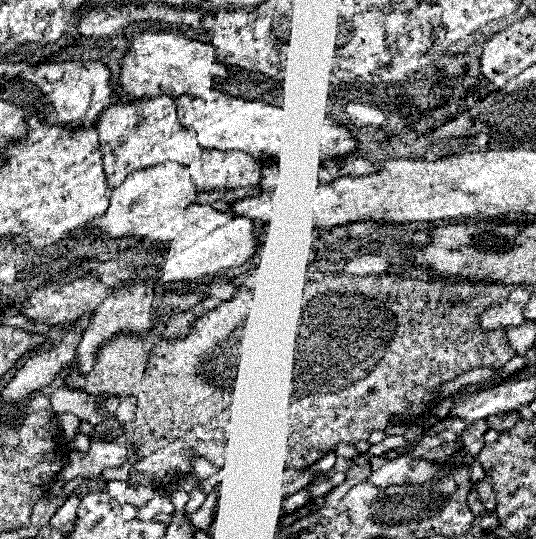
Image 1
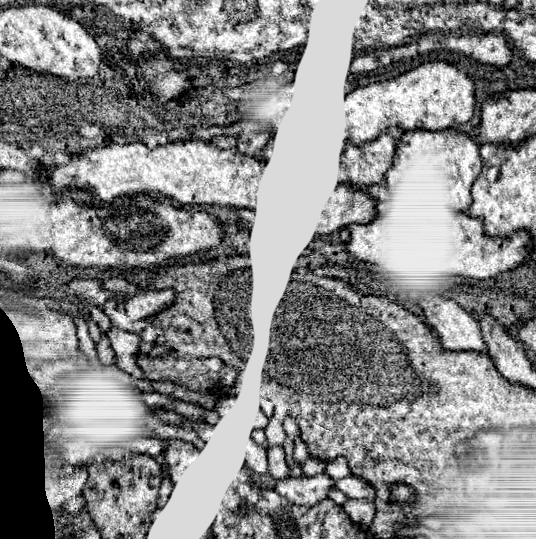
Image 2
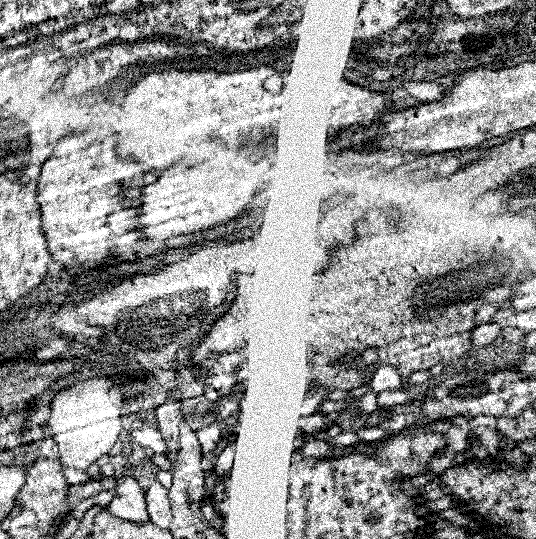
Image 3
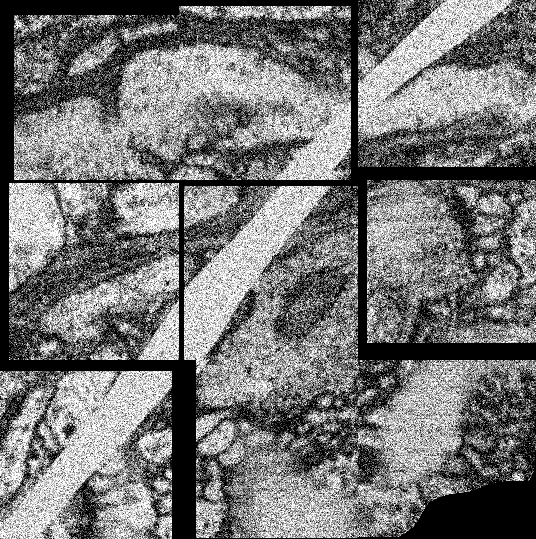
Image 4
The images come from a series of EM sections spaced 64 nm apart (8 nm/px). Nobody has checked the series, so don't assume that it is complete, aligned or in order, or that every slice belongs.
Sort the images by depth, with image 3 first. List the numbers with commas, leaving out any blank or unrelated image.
3, 4, 1, 2

